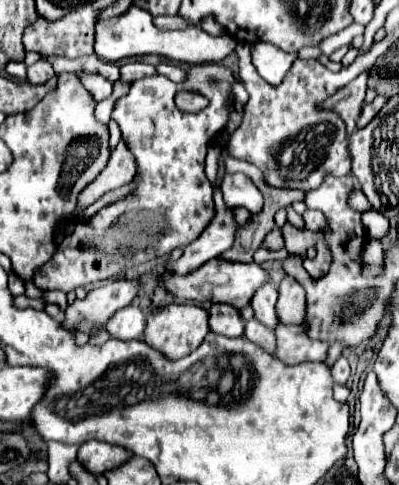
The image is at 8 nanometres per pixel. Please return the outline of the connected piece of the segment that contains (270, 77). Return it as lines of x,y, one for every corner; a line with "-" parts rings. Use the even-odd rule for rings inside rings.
258,42
252,46
252,60
264,80
268,80
270,84
278,84
290,64
296,60
296,54
288,54
270,42

